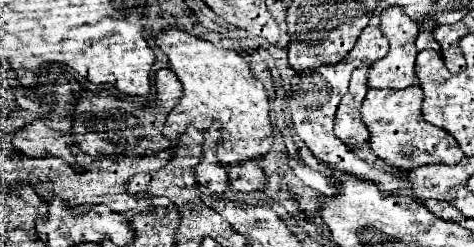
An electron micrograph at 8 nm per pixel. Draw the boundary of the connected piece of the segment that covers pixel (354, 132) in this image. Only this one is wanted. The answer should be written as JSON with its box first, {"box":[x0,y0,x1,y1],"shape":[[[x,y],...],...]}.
{"box":[335,63,369,149],"shape":[[[363,63],[363,67],[357,67],[353,71],[349,91],[343,95],[343,99],[337,107],[337,115],[335,115],[335,135],[349,149],[357,149],[369,141],[369,131],[367,131],[365,123],[361,121],[361,113],[359,113],[359,107],[369,89],[367,71],[369,71],[367,63]]]}

